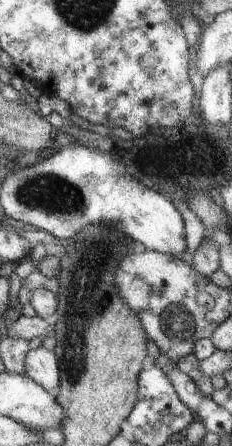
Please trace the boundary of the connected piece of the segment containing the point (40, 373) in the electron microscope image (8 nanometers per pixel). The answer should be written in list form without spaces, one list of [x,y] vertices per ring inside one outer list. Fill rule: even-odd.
[[[43,346],[30,350],[25,356],[24,366],[24,376],[43,389],[48,391],[59,385],[59,360]]]

